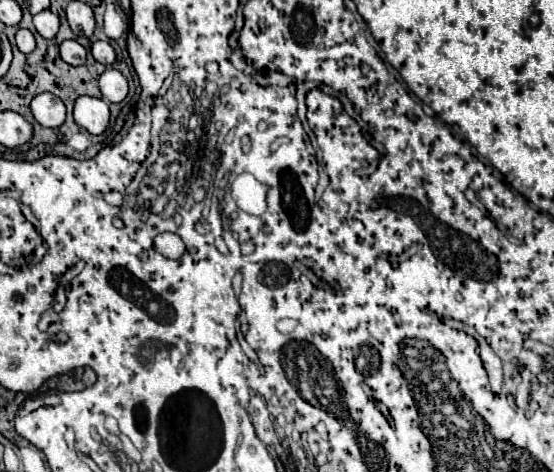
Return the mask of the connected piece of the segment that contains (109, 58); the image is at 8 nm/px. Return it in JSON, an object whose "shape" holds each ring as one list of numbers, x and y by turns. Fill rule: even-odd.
{"shape":[[93,41,91,43,91,53,93,53,95,61,99,61,103,65,111,65,115,61,115,49,107,41]]}

